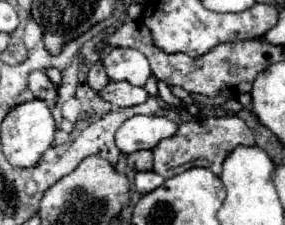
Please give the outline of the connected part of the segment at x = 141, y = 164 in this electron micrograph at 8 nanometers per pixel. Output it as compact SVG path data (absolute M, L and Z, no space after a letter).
M151 150L133 152L133 154L129 154L129 156L127 156L127 164L129 164L129 168L131 168L131 170L135 170L135 172L149 172L149 170L153 170L151 160L153 160Z

